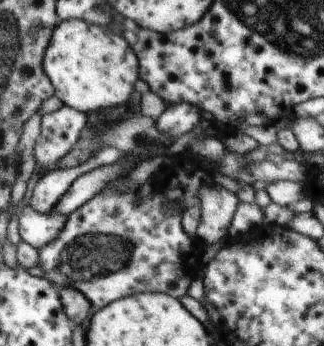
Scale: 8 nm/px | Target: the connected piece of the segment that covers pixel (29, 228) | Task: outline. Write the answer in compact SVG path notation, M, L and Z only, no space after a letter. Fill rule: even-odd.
M24 206L18 216L18 230L22 241L36 250L42 250L48 242L58 238L58 234L66 226L66 220L66 214L57 214L52 220L41 220L37 212L32 210L32 206Z

